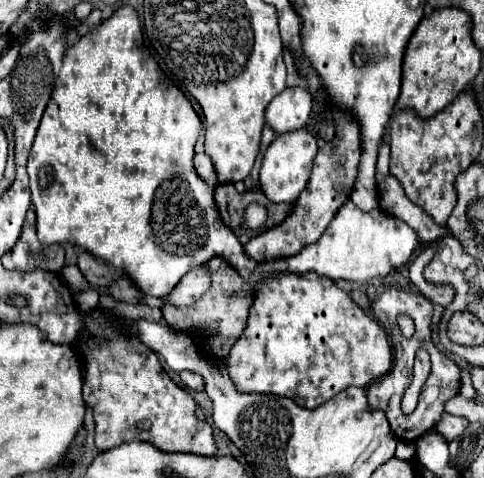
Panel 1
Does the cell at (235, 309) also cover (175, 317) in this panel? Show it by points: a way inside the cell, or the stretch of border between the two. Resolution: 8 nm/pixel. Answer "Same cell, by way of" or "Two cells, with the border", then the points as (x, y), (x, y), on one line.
Same cell, by way of (206, 314)

